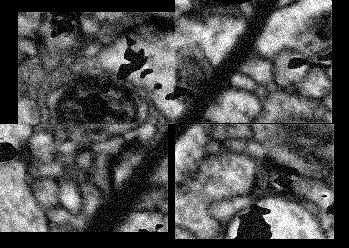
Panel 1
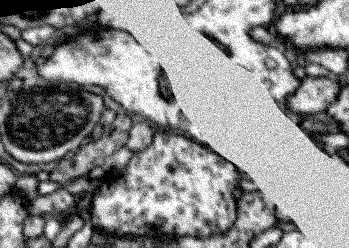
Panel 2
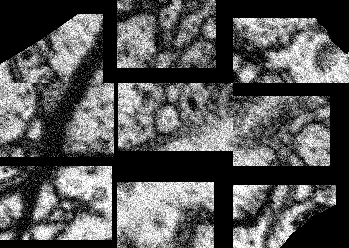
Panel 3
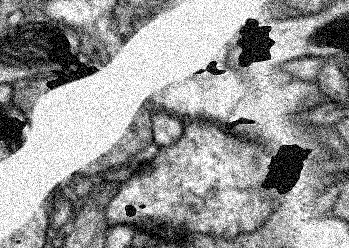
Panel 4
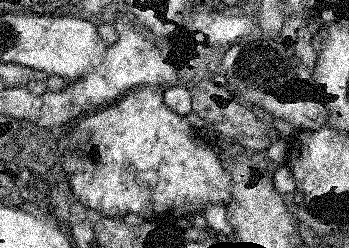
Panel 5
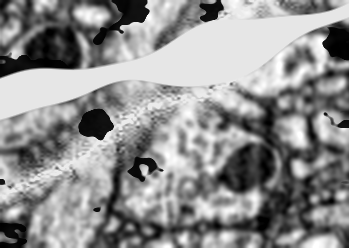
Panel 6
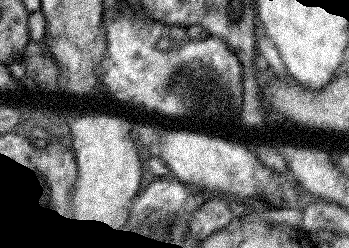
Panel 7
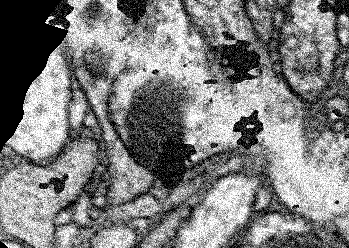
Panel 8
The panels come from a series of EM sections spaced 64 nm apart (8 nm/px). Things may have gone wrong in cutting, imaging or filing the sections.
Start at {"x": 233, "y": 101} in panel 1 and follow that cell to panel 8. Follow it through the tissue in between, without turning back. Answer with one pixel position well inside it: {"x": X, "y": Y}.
{"x": 108, "y": 245}

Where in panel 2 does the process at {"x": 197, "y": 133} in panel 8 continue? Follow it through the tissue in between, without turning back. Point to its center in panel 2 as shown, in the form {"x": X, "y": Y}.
{"x": 182, "y": 186}

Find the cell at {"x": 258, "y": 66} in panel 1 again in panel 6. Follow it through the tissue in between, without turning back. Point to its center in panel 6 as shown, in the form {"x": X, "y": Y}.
{"x": 334, "y": 85}

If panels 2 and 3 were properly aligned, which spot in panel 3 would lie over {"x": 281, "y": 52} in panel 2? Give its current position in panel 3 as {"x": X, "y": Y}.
{"x": 93, "y": 214}

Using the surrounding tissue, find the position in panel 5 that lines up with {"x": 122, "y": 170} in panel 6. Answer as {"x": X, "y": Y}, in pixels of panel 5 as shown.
{"x": 216, "y": 159}

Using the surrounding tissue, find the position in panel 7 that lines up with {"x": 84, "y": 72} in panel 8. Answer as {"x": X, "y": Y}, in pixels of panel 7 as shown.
{"x": 244, "y": 14}

